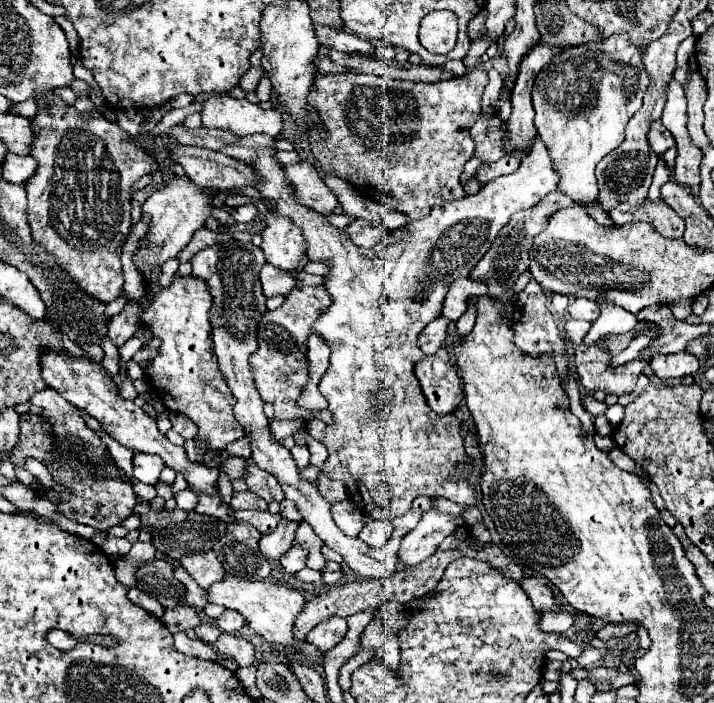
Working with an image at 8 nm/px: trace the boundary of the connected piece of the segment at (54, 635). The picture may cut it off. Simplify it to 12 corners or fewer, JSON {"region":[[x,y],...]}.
{"region":[[60,629],[50,631],[47,640],[63,651],[74,648],[76,639]]}

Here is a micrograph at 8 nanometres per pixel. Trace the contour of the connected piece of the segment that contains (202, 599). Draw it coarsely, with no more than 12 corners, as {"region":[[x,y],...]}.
{"region":[[176,565],[176,577],[186,583],[188,603],[196,611],[208,605],[206,591]]}

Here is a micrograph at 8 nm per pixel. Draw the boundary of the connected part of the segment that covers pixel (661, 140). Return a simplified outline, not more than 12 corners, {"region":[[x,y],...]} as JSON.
{"region":[[662,121],[652,123],[648,141],[652,151],[662,155],[674,147],[672,133],[662,127]]}

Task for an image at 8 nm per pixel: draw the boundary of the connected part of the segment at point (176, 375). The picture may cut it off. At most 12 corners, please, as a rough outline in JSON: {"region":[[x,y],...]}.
{"region":[[136,269],[142,323],[162,339],[144,369],[170,411],[222,451],[242,439],[212,351],[212,293],[196,275]]}

